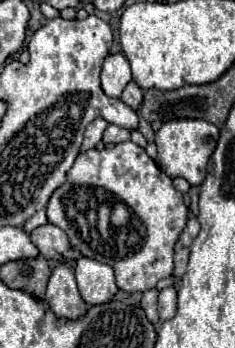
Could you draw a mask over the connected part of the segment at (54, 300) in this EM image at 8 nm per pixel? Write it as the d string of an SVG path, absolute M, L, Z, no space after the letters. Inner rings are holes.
M60 264L60 266L54 268L54 272L50 276L50 282L48 282L44 302L48 304L48 308L58 318L66 318L66 320L82 318L90 308L80 298L74 272L72 272L72 268L68 264Z

